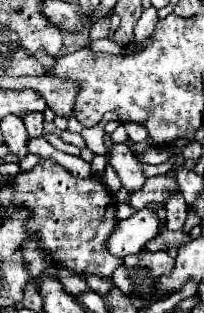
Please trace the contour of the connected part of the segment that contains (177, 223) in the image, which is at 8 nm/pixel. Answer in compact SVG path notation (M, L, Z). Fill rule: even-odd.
M173 192L165 202L165 210L167 210L167 228L169 230L181 230L187 218L187 202L183 200L181 192Z

